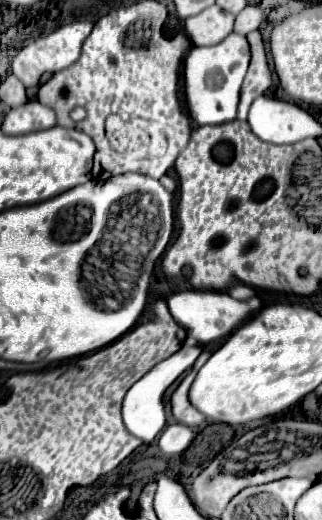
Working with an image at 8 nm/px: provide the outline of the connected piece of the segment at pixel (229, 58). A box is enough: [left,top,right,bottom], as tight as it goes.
[184,34,250,126]

